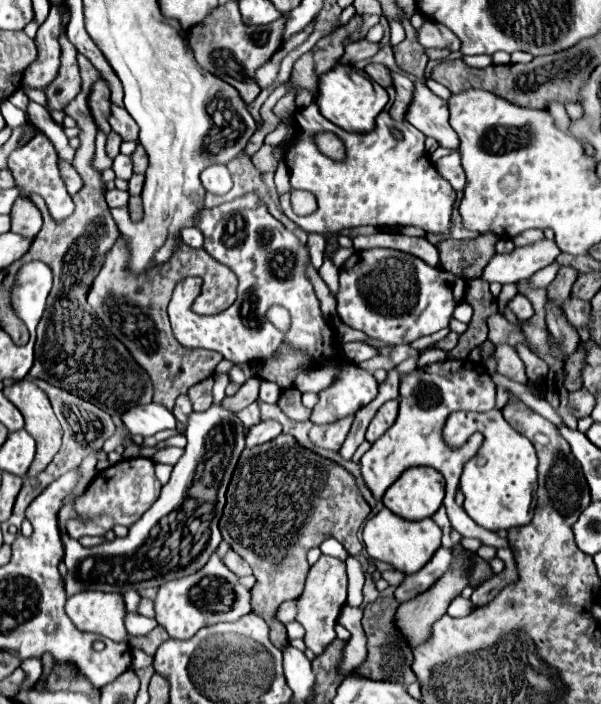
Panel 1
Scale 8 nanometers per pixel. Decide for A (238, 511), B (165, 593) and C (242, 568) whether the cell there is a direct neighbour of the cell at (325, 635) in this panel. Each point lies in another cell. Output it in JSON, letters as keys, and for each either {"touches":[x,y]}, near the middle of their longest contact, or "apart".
{"A":{"touches":[304,583]},"B":"apart","C":"apart"}

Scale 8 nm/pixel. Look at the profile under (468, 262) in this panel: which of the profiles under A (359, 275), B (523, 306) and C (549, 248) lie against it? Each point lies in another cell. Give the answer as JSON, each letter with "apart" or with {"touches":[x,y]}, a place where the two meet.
{"A":{"touches":[454,272]},"B":"apart","C":{"touches":[486,265]}}

